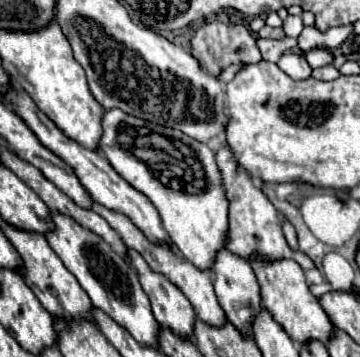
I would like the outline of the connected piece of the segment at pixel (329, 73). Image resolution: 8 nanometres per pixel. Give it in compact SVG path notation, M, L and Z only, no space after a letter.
M326 65L326 67L320 67L320 69L314 69L312 71L312 77L318 79L318 81L334 81L340 77L338 69L334 65Z

